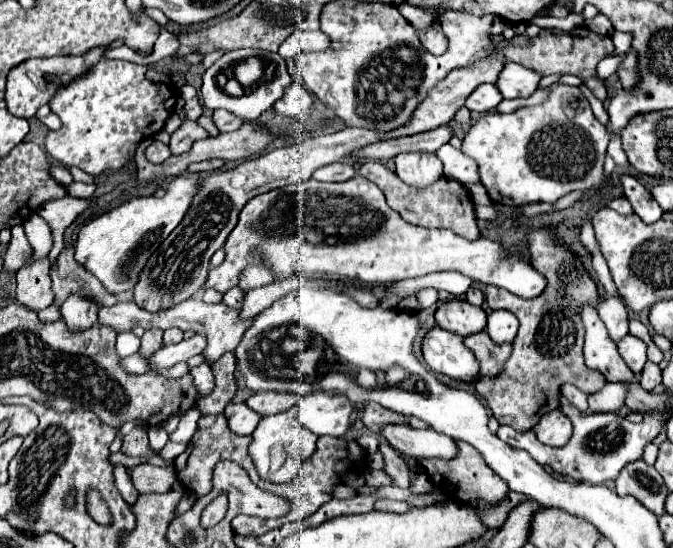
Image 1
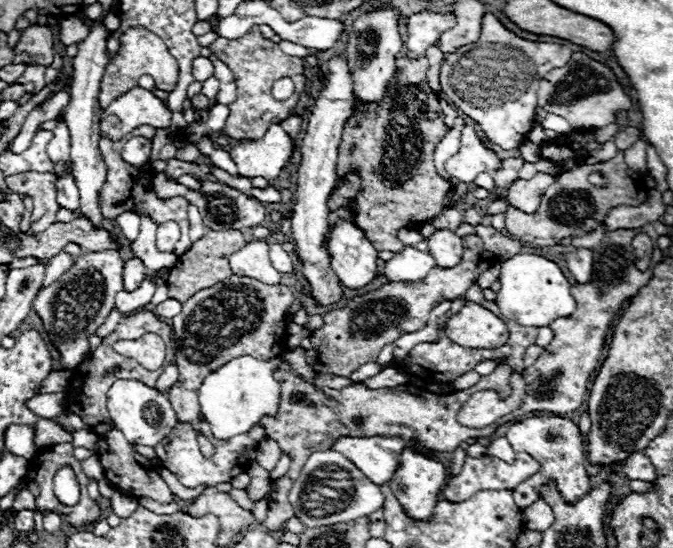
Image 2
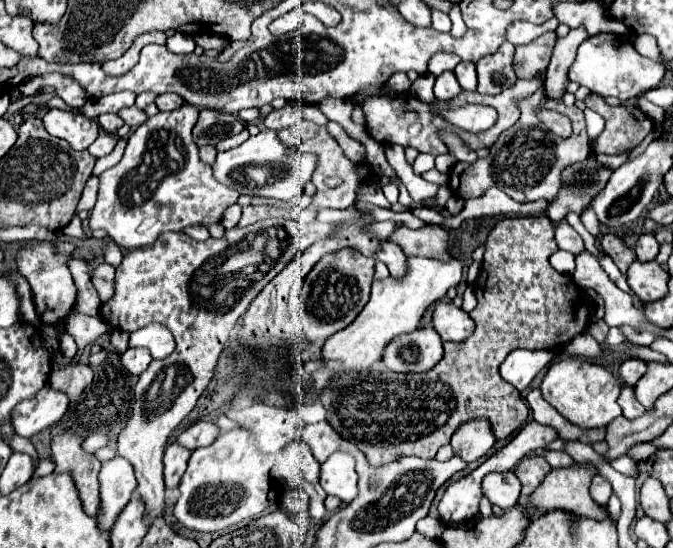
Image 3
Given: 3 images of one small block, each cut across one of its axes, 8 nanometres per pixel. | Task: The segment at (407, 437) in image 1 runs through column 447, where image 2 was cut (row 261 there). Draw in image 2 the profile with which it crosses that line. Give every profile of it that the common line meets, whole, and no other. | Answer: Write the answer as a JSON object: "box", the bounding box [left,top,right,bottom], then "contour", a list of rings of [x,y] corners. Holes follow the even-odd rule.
{"box":[428,230,462,268],"contour":[[[438,230],[428,238],[428,250],[436,260],[436,266],[452,268],[462,258],[462,240],[450,230]]]}

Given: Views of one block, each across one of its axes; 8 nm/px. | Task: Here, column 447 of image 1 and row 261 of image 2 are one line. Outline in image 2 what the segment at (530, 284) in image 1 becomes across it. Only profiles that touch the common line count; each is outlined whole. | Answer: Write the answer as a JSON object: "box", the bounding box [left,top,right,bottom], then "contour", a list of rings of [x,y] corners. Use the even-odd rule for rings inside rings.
{"box":[230,240,282,284],"contour":[[[254,240],[248,242],[230,258],[230,268],[236,276],[248,276],[264,284],[280,284],[282,274],[270,264],[268,242]]]}

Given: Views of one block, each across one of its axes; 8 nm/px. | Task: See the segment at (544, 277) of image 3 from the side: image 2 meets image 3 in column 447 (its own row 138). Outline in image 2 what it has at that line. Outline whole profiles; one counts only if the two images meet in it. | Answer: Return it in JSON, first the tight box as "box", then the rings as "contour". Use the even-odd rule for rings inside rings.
{"box":[337,58,468,252],"contour":[[[398,58],[396,60],[396,76],[388,84],[388,92],[384,98],[372,106],[368,106],[364,112],[356,112],[346,128],[339,146],[337,175],[343,179],[354,170],[362,178],[362,198],[356,200],[356,224],[364,230],[366,238],[372,242],[376,250],[392,250],[398,252],[406,244],[398,240],[400,228],[416,228],[420,230],[426,222],[434,220],[444,212],[446,208],[458,208],[464,198],[468,196],[468,184],[460,182],[458,186],[452,186],[448,180],[444,180],[436,168],[434,168],[434,150],[436,144],[446,136],[448,126],[444,122],[444,114],[438,102],[436,92],[428,86],[426,72],[430,68],[426,58]],[[350,146],[356,146],[354,152],[350,152]],[[454,192],[452,202],[446,206],[446,196]]]}

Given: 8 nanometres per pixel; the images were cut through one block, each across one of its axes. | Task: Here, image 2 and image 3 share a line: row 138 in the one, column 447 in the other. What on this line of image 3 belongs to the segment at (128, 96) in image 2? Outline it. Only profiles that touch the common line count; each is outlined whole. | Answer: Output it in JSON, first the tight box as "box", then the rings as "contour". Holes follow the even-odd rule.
{"box":[440,106,496,132],"contour":[[[462,106],[456,110],[442,110],[440,112],[452,126],[468,130],[468,132],[484,132],[496,122],[496,110],[490,106]]]}

